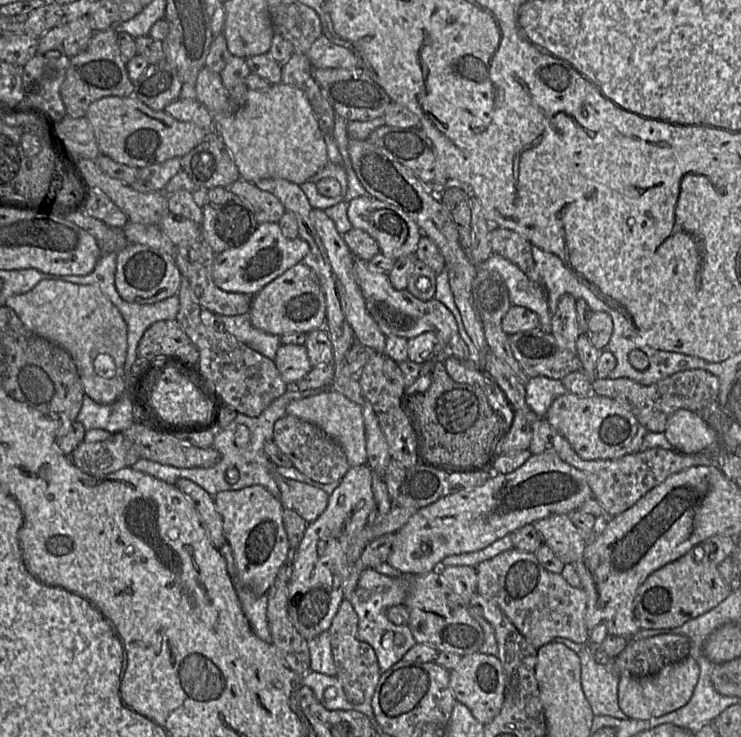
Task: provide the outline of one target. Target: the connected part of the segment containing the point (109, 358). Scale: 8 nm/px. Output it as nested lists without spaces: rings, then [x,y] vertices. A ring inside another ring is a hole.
[[[44,279],[30,291],[9,297],[5,306],[11,308],[30,331],[70,354],[85,395],[99,404],[107,405],[123,393],[127,325],[119,310],[99,287]]]

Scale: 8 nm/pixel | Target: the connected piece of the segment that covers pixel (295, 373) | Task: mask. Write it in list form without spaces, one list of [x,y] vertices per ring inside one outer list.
[[[281,344],[277,349],[274,363],[282,379],[289,386],[295,386],[312,369],[304,345]]]

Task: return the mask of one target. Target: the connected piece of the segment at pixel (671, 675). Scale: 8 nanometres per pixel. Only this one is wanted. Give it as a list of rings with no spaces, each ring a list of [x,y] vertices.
[[[691,657],[671,663],[650,676],[619,675],[618,704],[629,719],[648,720],[685,706],[695,689],[700,675],[698,663]]]

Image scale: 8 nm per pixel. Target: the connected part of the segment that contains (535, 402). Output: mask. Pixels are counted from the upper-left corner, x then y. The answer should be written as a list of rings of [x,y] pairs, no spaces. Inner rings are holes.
[[[545,376],[527,378],[525,391],[527,405],[538,417],[543,418],[552,402],[567,392],[561,380]]]

